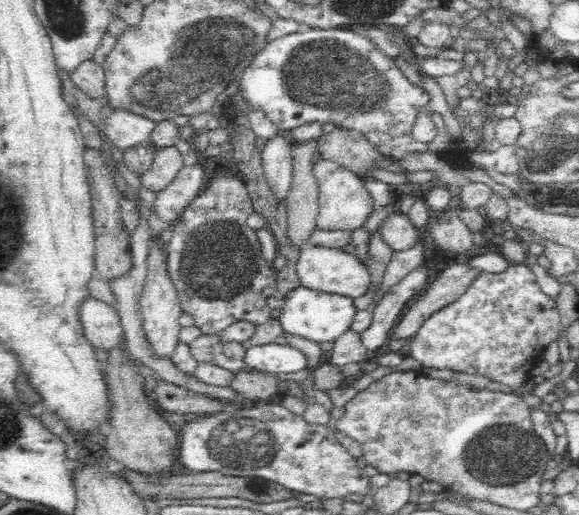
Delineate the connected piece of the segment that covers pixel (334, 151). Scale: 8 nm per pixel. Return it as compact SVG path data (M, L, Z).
M335 128L317 137L320 160L326 160L354 173L363 181L377 180L374 172L382 170L381 162L388 159L366 135L354 129Z

